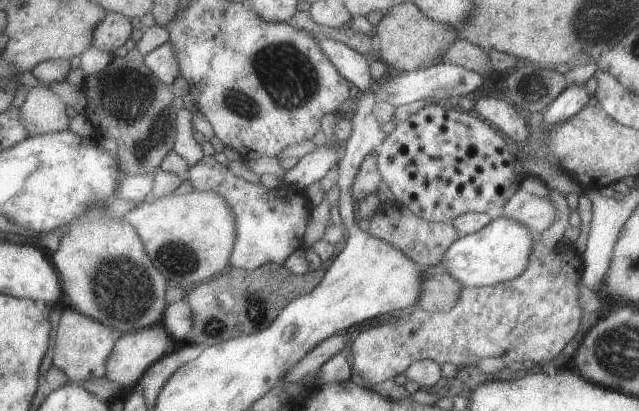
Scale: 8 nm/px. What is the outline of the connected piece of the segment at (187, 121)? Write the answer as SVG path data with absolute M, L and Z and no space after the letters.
M183 107L179 111L177 122L179 127L179 138L177 139L175 150L194 167L207 156L205 147L196 139L194 112Z

